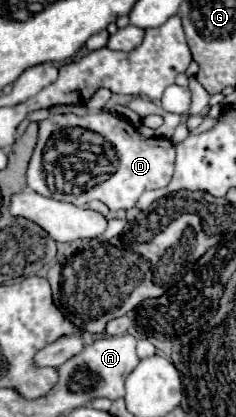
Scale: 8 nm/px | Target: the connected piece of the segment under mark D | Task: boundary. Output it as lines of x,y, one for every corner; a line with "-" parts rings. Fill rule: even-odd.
95,112
95,114
85,114
85,116
75,116
75,114
57,114
57,116
49,116
47,120
39,122
39,142
35,146
35,152
31,156
27,168
27,184
49,198
59,198
57,190
51,190
47,186
47,178
45,178
45,168
43,168
43,150
51,138
51,134
63,130
63,128
85,128
91,130
99,136
103,136
109,144
113,144
113,148
117,150
117,158
119,164
115,168
113,174
109,174
109,178
97,186
93,186
91,190
77,190
75,196
71,194
63,194
61,198
71,198
71,202
77,202
75,198
81,196
81,200
77,204
85,206
91,200
101,200
103,204
109,206
109,210
129,210
135,206
137,198
143,194
143,190
153,190
153,188
163,188
169,184
171,176
173,176
173,162
175,162
175,146
171,140
165,138
141,138
141,134
135,130
135,126
129,120
117,118
111,112

